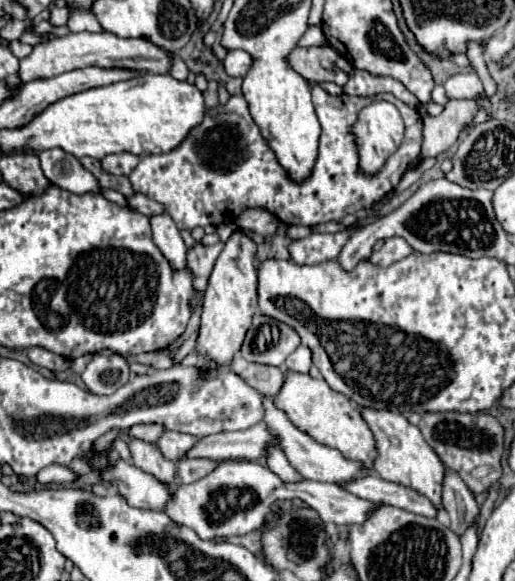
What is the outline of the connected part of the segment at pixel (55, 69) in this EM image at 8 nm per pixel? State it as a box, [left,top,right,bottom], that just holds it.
[19,31,171,85]

